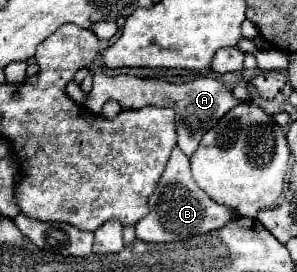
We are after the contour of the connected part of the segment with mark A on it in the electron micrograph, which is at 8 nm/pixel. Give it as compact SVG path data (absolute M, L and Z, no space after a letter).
M98 74L94 78L94 86L92 92L88 94L86 100L86 108L92 114L100 114L104 102L112 98L116 100L122 110L140 110L144 106L162 106L162 108L172 108L176 112L176 126L178 126L178 148L186 154L192 156L202 140L202 136L216 126L218 118L224 116L226 110L234 108L236 104L240 104L240 100L236 100L230 92L228 86L224 86L220 80L210 78L210 76L202 76L196 78L188 84L170 84L164 80L152 80L152 78L136 78L136 76L128 76L128 74L118 74L118 76L108 76L108 74Z

